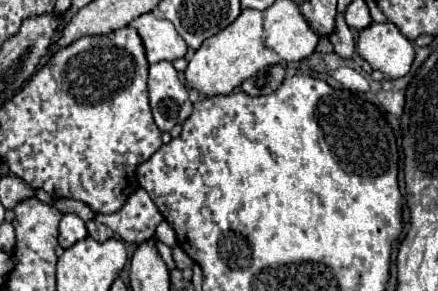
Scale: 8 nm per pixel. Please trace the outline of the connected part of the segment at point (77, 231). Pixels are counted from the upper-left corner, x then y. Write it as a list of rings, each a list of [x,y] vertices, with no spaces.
[[[64,214],[60,220],[60,236],[58,236],[58,244],[62,248],[70,248],[72,244],[76,244],[78,240],[84,240],[88,236],[84,222],[76,216],[76,214]]]

